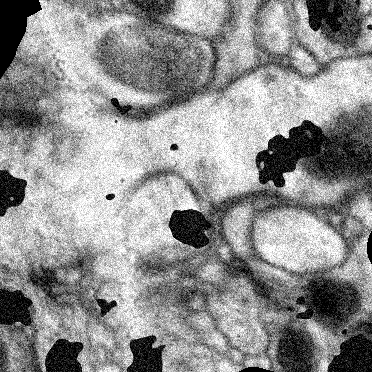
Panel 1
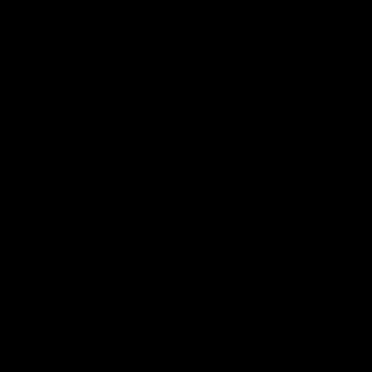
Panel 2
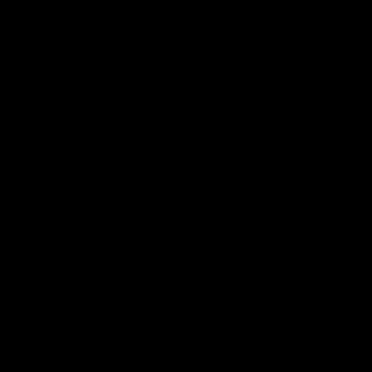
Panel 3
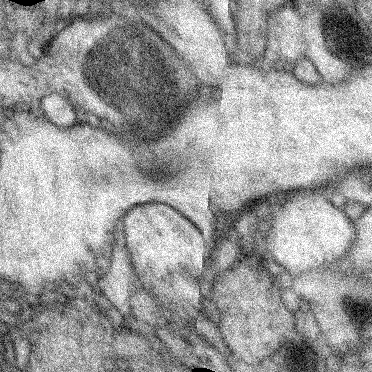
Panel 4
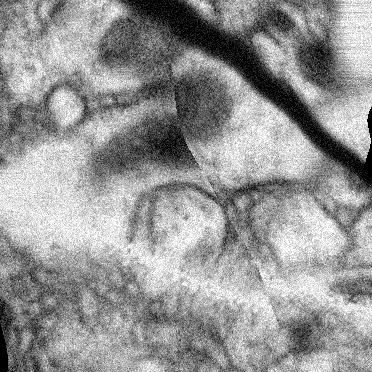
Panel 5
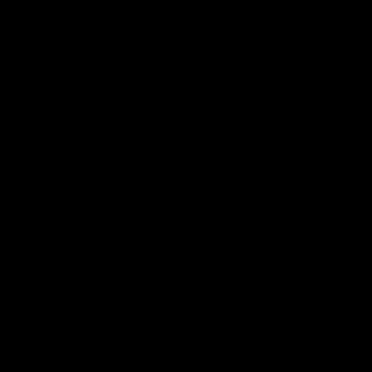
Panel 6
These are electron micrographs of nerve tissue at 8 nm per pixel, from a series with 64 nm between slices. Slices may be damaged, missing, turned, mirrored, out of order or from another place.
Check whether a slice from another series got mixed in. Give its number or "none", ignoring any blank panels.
none

